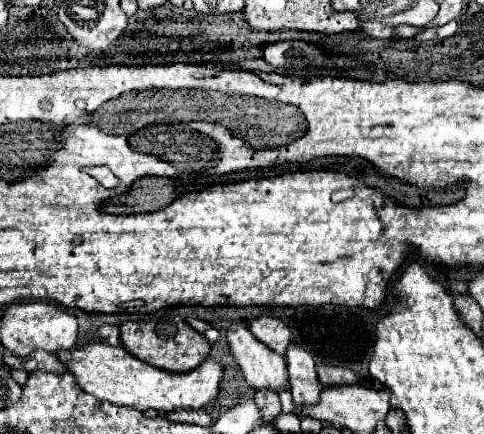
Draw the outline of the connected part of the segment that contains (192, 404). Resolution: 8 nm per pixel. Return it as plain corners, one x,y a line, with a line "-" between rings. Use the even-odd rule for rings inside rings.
93,342
71,352
59,352
59,358
69,366
69,372
75,374
79,386
87,390
87,394
115,402
119,406
137,408
141,412
149,408
155,408
157,412
203,410
215,402
223,380
223,364
215,358
207,358
203,364
189,372
167,372
153,368
139,358
133,358
123,346

